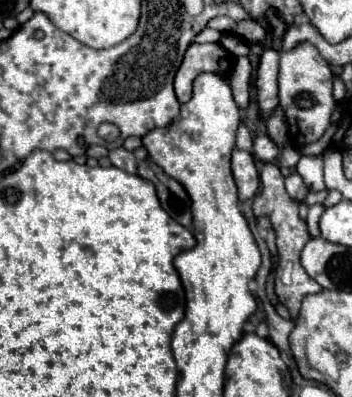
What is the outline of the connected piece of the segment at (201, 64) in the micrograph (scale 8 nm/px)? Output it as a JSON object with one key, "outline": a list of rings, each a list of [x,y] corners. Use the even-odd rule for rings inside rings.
{"outline":[[[191,44],[185,52],[183,64],[177,70],[175,76],[175,94],[181,104],[189,102],[193,94],[193,80],[203,72],[213,72],[219,76],[225,76],[225,80],[231,78],[235,68],[235,56],[227,52],[221,44]],[[227,72],[227,74],[225,74]]]}

